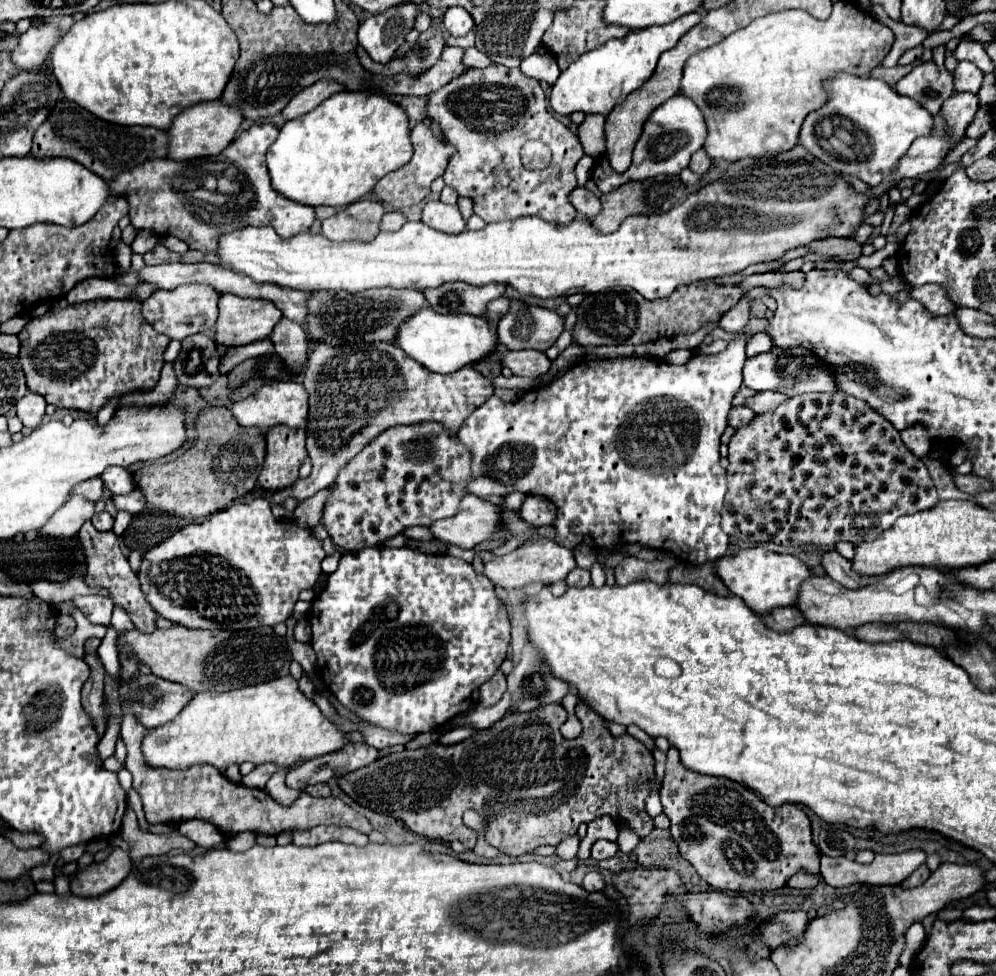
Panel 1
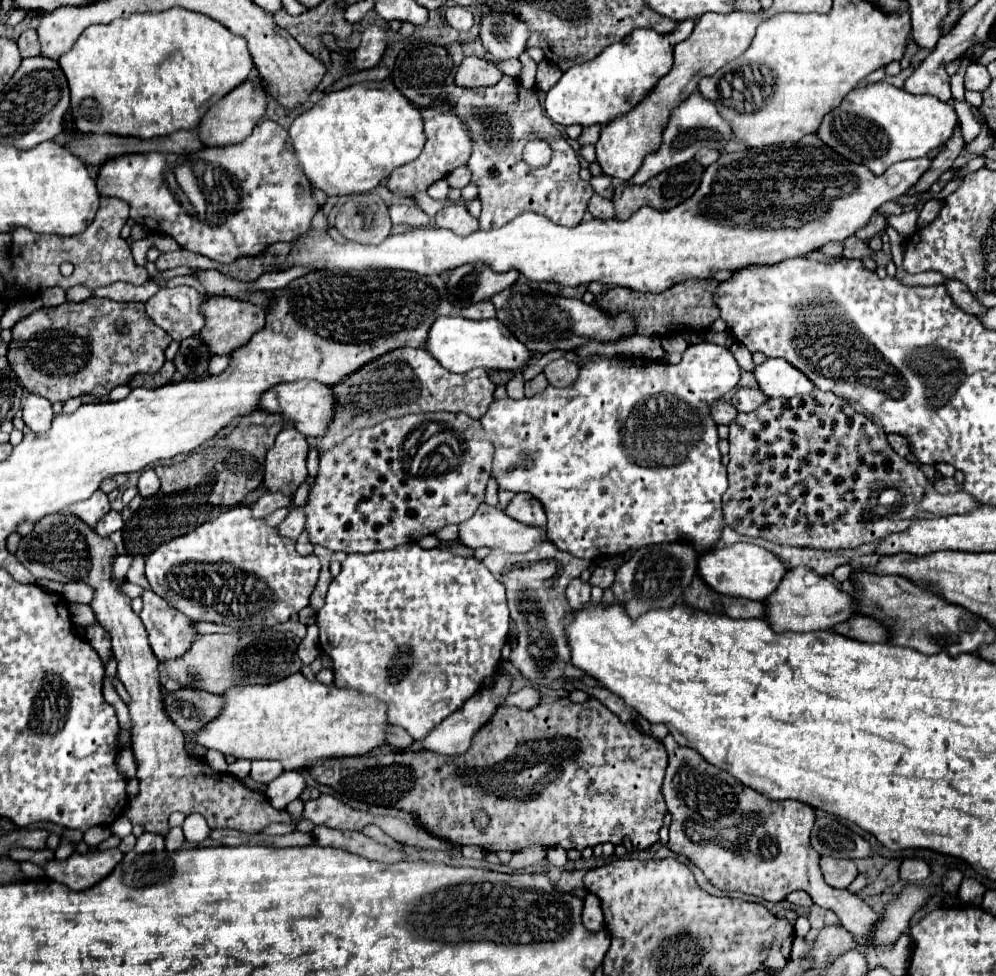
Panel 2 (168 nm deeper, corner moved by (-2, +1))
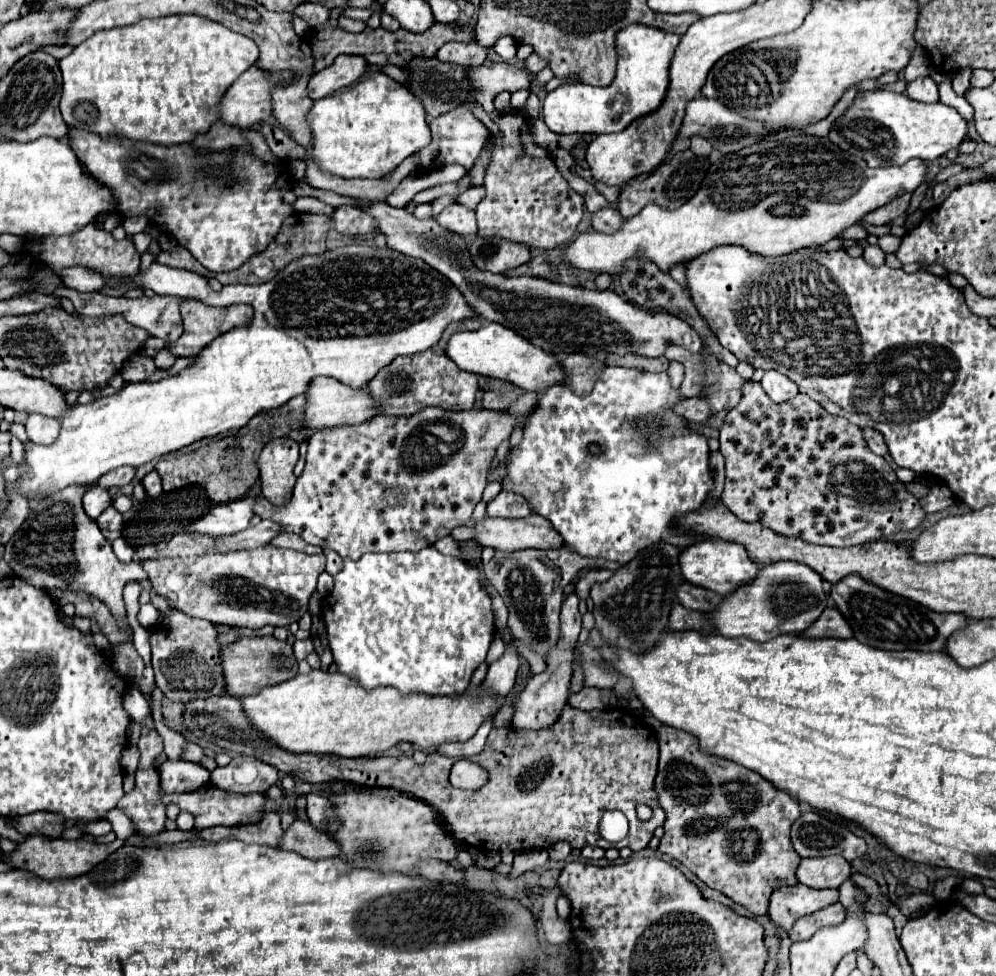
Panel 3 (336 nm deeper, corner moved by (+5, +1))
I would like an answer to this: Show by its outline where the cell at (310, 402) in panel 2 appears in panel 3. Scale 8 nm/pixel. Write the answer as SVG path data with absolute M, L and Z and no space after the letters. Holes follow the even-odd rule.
M317 377L309 383L305 391L305 429L325 429L325 427L345 427L345 425L359 425L375 415L375 403L369 399L365 389L351 389L343 383L337 383L337 379L329 377Z

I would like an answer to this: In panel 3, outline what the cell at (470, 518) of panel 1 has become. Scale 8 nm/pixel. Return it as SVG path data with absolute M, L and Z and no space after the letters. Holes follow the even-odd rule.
M539 515L525 519L493 519L483 517L471 525L473 541L481 547L493 547L495 551L521 551L521 549L559 549L561 535L553 531L553 525Z

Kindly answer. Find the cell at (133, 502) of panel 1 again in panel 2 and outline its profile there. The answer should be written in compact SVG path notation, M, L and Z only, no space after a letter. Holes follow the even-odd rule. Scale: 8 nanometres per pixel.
M152 469L144 471L142 477L140 477L140 481L138 481L138 491L140 491L140 495L142 495L142 497L152 497L152 495L158 493L158 489L160 489L160 479L158 479L158 475L156 475Z

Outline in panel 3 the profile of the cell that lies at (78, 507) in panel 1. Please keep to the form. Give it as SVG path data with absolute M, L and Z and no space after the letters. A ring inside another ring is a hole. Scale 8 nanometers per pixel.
M93 485L83 495L83 509L91 519L97 519L111 505L111 497L105 489Z

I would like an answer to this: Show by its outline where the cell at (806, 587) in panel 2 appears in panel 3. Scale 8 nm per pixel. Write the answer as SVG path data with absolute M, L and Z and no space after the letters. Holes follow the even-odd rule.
M795 561L769 563L759 577L745 589L731 593L721 603L721 611L711 613L713 625L725 637L749 637L753 641L769 641L781 633L803 633L827 607L821 575L811 567Z

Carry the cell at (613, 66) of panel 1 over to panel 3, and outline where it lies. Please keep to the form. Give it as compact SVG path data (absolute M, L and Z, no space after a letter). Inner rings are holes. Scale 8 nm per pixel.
M631 23L615 35L617 71L609 87L585 83L563 83L549 91L543 101L543 117L555 133L613 133L625 129L631 121L655 111L669 85L669 63L679 43L679 35L661 31L643 23Z

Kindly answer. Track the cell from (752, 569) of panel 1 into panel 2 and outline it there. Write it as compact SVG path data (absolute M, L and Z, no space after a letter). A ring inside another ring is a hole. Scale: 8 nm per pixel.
M736 543L730 547L706 551L698 561L698 575L716 593L744 597L752 601L764 601L780 585L784 573L786 567L774 553L750 543Z

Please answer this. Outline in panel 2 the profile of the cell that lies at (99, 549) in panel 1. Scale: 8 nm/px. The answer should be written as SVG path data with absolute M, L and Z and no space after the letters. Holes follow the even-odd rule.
M144 591L144 609L140 619L148 631L150 647L160 663L168 659L180 659L188 647L196 641L194 621L184 613L170 607L154 591Z

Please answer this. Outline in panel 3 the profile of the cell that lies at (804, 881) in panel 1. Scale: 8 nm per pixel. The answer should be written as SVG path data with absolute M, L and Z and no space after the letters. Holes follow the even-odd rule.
M805 885L795 887L779 887L771 895L769 903L769 917L785 931L791 929L795 919L803 915L811 915L827 905L839 901L837 889L809 889Z

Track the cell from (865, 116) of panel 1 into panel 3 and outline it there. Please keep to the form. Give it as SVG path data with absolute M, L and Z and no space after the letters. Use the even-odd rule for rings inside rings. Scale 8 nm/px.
M889 89L859 93L853 105L831 125L829 141L861 157L869 167L903 165L909 159L933 161L957 147L967 133L965 119L943 103L921 103Z

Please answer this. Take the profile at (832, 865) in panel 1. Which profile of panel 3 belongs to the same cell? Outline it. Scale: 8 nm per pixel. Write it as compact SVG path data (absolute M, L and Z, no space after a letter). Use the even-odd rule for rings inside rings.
M841 855L831 857L809 857L803 859L797 869L799 883L813 887L813 889L839 889L843 881L851 877L851 865Z

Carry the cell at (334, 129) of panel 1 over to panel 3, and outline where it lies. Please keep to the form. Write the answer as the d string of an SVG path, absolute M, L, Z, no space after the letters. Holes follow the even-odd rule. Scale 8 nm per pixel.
M367 71L353 87L315 101L307 123L311 127L309 159L321 171L343 179L379 179L431 141L421 101L381 71Z

